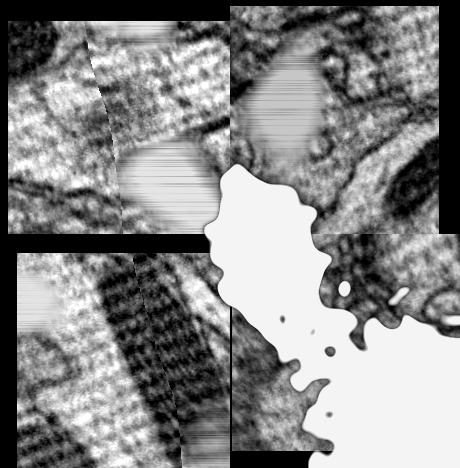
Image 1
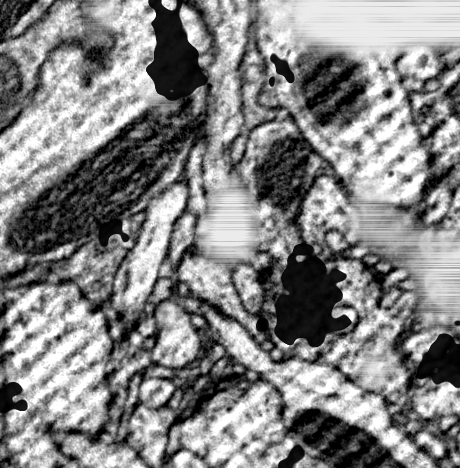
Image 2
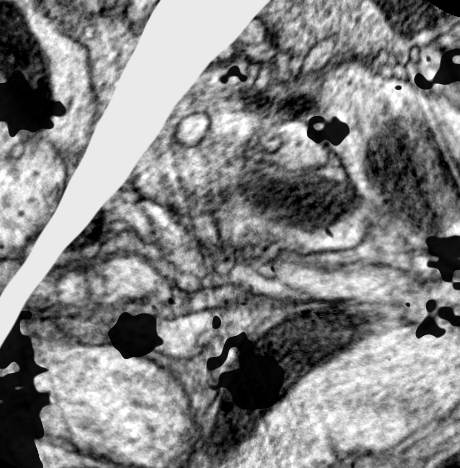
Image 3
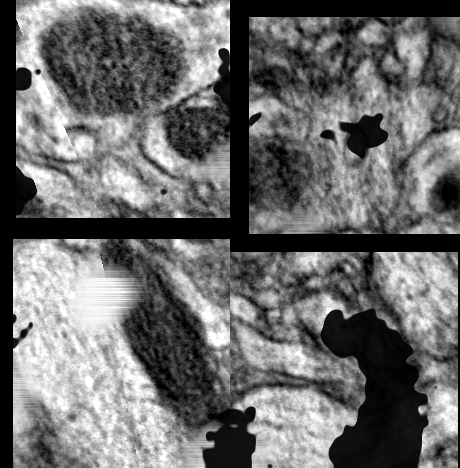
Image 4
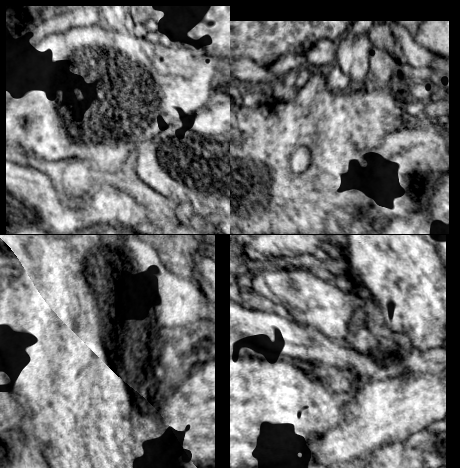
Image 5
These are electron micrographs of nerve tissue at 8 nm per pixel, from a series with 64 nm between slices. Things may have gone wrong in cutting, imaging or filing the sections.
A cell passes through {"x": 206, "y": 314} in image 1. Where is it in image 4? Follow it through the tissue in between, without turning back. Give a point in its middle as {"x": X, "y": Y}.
{"x": 297, "y": 361}

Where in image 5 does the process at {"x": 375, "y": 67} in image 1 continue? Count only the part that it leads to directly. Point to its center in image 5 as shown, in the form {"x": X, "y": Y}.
{"x": 354, "y": 55}

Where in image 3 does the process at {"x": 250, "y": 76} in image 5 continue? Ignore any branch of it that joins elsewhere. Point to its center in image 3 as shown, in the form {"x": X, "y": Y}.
{"x": 318, "y": 56}

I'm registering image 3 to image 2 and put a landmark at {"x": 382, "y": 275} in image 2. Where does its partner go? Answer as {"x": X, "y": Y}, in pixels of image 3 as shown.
{"x": 254, "y": 99}

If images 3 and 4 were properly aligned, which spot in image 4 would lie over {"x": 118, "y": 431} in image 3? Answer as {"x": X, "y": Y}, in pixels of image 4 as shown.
{"x": 280, "y": 460}

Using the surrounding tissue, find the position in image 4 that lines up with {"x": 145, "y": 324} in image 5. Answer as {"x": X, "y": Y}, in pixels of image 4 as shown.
{"x": 189, "y": 346}

